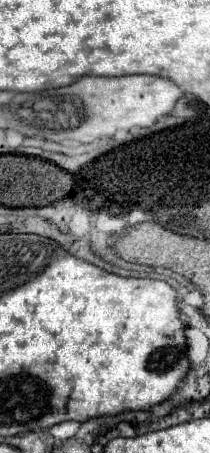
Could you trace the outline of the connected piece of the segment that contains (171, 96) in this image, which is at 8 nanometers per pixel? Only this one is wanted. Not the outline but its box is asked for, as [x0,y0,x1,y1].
[58,75,184,143]

